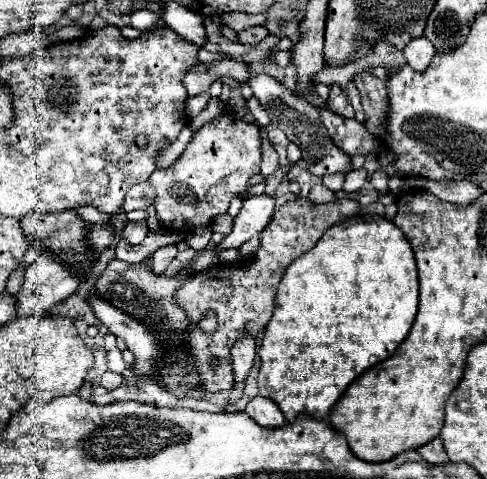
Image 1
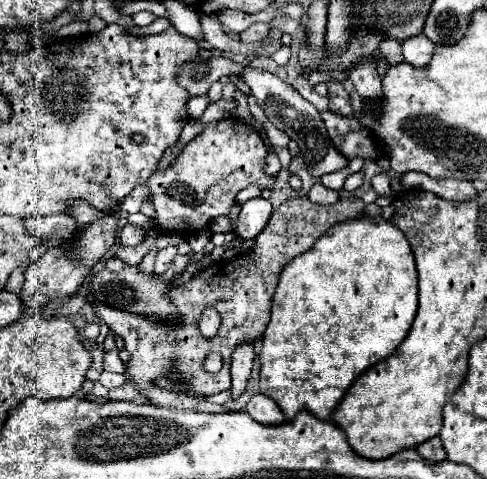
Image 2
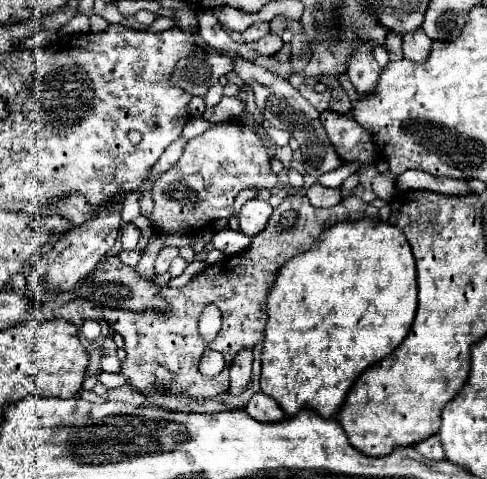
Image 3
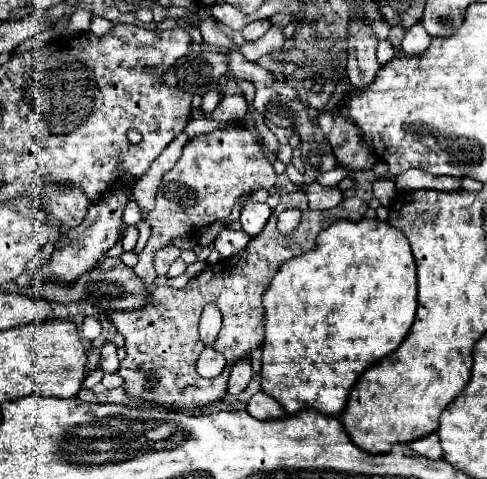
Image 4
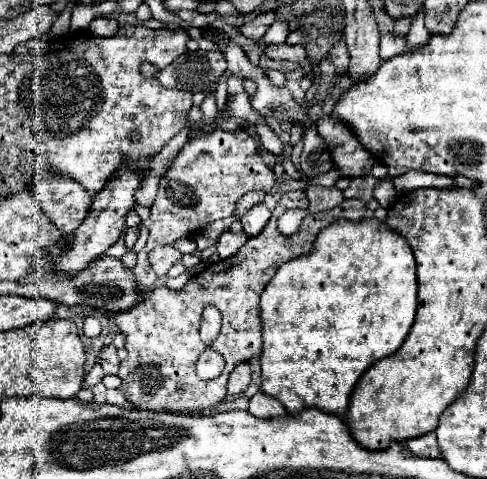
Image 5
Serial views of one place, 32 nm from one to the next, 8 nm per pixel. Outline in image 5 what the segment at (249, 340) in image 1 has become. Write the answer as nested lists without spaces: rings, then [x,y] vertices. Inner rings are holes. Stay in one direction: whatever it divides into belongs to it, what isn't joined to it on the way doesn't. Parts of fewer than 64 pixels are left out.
[[[240,364],[228,380],[228,396],[238,396],[242,394],[250,384],[250,366],[248,364]]]

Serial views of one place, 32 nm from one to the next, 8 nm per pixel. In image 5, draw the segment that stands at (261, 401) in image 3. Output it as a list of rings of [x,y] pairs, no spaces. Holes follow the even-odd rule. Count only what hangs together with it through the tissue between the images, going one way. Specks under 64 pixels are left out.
[[[258,392],[250,398],[250,408],[248,412],[256,418],[278,418],[278,416],[286,416],[288,412],[284,410],[284,406],[274,400],[272,396],[264,394],[264,392]]]

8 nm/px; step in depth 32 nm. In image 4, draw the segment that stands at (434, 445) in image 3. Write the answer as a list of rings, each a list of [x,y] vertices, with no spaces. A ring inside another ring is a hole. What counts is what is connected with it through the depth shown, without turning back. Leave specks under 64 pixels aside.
[[[432,432],[432,434],[424,436],[424,438],[412,440],[412,442],[408,442],[408,446],[410,446],[416,454],[420,454],[420,456],[424,456],[424,458],[432,458],[432,460],[442,458],[442,448],[440,448],[438,434],[436,434],[436,432]]]

